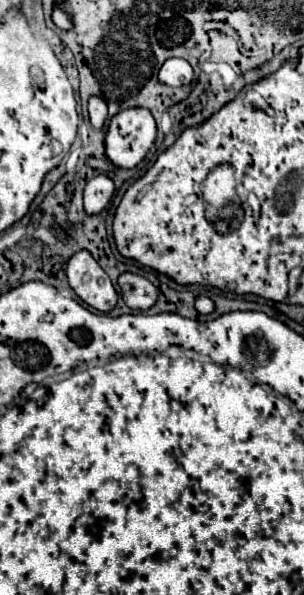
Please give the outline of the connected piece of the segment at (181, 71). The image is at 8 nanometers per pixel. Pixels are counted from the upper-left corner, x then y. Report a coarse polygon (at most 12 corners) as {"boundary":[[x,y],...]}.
{"boundary":[[169,58],[157,78],[167,86],[191,82],[193,68],[183,58]]}

